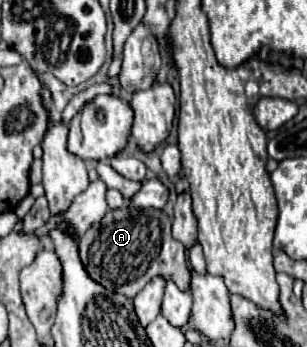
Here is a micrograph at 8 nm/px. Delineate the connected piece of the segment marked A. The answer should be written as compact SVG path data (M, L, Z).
M109 209L105 217L79 239L79 257L87 275L107 291L133 299L155 275L167 275L181 291L189 291L191 273L185 263L185 249L177 241L173 249L171 217L161 209Z

